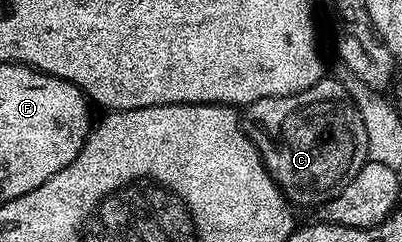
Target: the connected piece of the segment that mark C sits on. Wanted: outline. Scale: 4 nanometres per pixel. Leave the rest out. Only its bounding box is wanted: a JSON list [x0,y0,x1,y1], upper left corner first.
[241,78,368,210]

